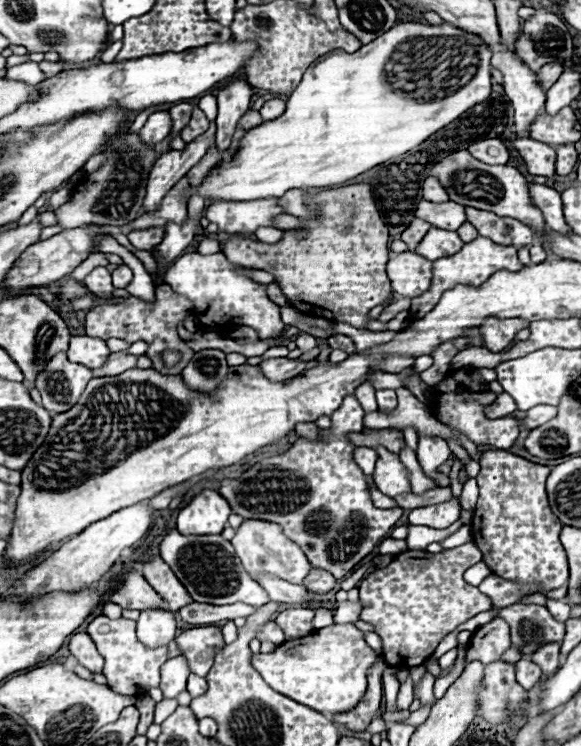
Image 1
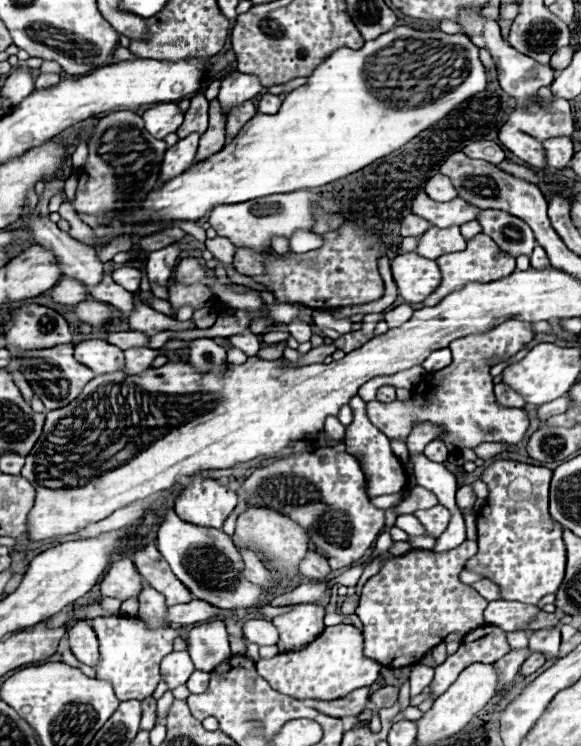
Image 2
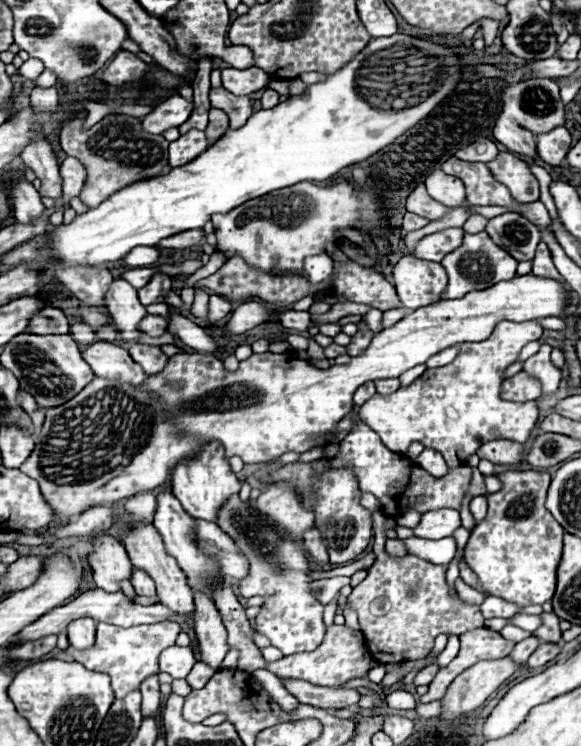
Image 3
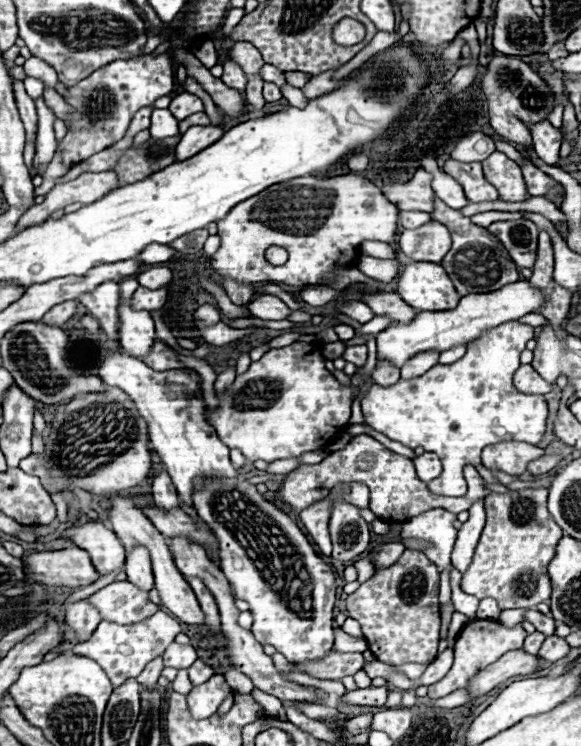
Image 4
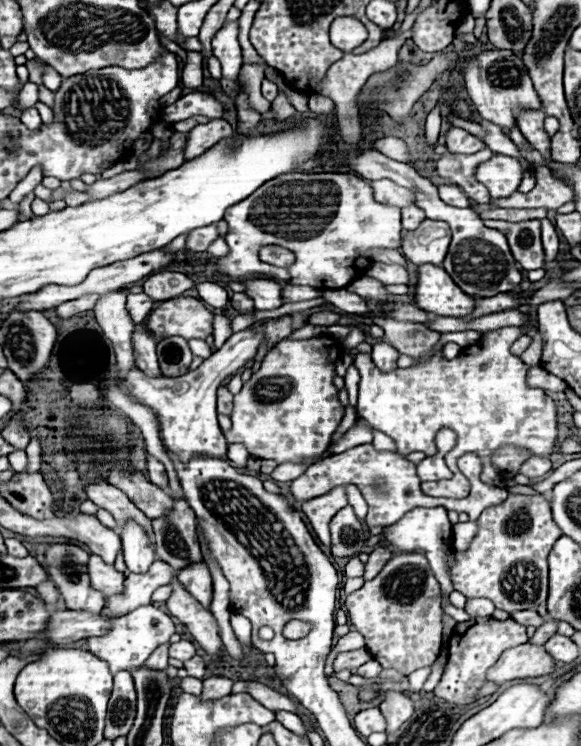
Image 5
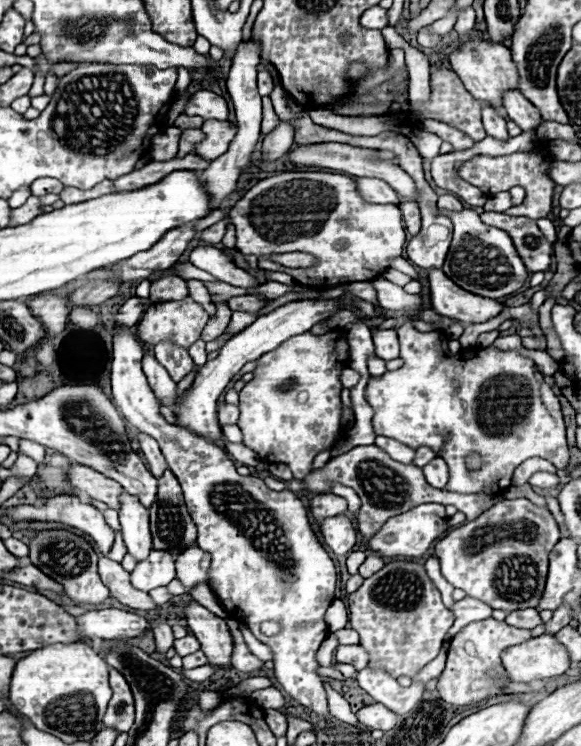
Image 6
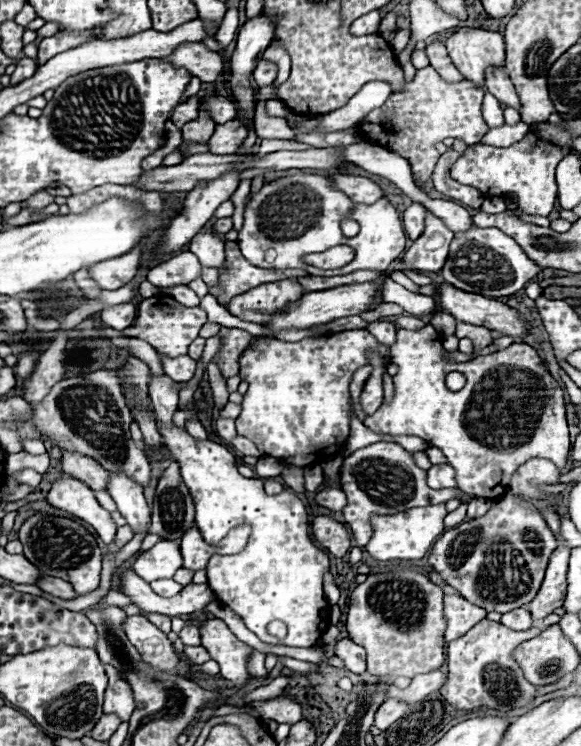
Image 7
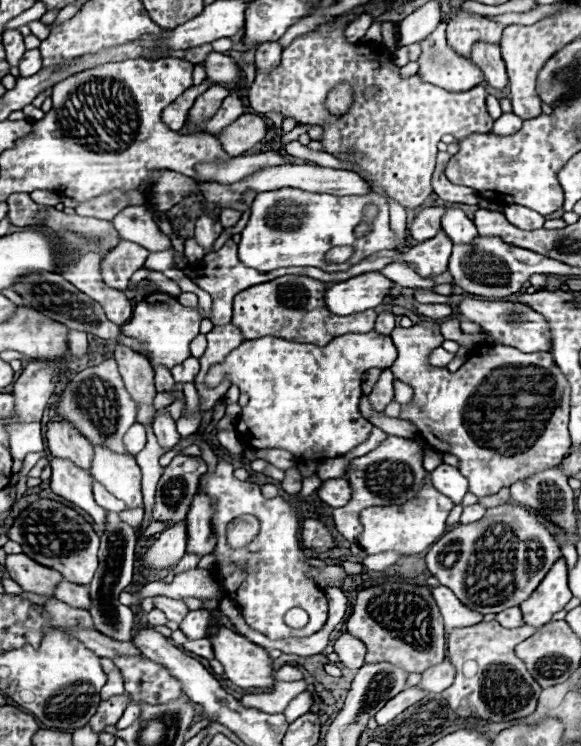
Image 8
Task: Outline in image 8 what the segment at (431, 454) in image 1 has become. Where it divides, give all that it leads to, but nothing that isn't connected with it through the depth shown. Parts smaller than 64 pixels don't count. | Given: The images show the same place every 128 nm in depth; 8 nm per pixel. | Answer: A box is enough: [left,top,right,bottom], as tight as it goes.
[432,464,468,504]

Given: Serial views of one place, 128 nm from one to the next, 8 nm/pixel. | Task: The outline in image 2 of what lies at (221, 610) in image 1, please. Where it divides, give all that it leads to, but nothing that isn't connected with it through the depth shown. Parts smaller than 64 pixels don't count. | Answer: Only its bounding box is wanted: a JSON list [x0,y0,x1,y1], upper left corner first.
[166,600,224,624]

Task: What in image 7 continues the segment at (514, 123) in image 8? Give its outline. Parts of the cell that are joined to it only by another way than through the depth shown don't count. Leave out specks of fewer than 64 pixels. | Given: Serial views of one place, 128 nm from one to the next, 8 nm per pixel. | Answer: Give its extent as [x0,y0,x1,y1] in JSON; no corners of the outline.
[482,122,528,146]

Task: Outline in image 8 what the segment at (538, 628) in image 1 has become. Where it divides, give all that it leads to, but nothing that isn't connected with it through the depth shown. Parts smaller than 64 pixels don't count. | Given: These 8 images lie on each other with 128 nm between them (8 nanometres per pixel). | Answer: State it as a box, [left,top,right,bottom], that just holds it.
[430,586,482,634]

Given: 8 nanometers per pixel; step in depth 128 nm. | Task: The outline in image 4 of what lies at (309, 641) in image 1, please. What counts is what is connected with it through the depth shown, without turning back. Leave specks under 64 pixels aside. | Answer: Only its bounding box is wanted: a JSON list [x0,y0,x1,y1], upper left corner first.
[294,652,364,680]

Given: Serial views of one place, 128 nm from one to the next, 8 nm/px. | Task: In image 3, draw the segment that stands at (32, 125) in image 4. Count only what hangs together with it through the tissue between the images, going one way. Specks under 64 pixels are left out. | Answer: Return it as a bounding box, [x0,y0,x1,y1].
[20,138,60,198]

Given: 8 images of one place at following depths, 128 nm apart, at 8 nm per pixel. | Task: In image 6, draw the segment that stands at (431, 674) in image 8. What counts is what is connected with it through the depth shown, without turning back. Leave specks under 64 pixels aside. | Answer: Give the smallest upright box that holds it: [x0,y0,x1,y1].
[356,668,424,716]

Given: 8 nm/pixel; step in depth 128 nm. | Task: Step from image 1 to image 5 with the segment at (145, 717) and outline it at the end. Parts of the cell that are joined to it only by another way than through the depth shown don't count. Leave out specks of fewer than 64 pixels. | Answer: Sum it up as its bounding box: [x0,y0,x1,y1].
[146,644,170,670]

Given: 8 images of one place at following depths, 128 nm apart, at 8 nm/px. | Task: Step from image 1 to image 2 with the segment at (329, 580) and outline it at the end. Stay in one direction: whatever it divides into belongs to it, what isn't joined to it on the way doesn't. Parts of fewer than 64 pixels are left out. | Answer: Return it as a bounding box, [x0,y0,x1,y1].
[300,550,330,580]

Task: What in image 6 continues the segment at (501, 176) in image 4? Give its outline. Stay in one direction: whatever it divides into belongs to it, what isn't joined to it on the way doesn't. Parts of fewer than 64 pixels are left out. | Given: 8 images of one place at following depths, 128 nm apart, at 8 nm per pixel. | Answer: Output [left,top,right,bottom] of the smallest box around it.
[458,142,556,220]

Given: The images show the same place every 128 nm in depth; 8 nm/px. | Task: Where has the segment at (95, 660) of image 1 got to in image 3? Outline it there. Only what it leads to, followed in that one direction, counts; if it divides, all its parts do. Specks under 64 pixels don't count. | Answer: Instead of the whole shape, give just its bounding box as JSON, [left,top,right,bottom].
[68,618,96,650]

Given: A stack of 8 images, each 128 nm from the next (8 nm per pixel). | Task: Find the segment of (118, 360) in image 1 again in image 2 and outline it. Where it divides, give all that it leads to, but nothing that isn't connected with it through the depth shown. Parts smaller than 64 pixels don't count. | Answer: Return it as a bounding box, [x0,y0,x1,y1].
[124,348,158,374]

